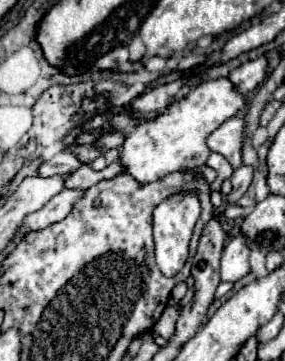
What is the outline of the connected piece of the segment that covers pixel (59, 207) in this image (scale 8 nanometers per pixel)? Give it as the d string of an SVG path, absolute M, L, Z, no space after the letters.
M64 189L60 195L52 197L40 211L28 215L28 223L24 223L22 227L22 235L30 233L30 231L36 231L36 229L44 229L52 223L58 223L62 221L64 217L68 217L68 213L72 211L74 203L78 199L84 197L84 191L82 189Z

